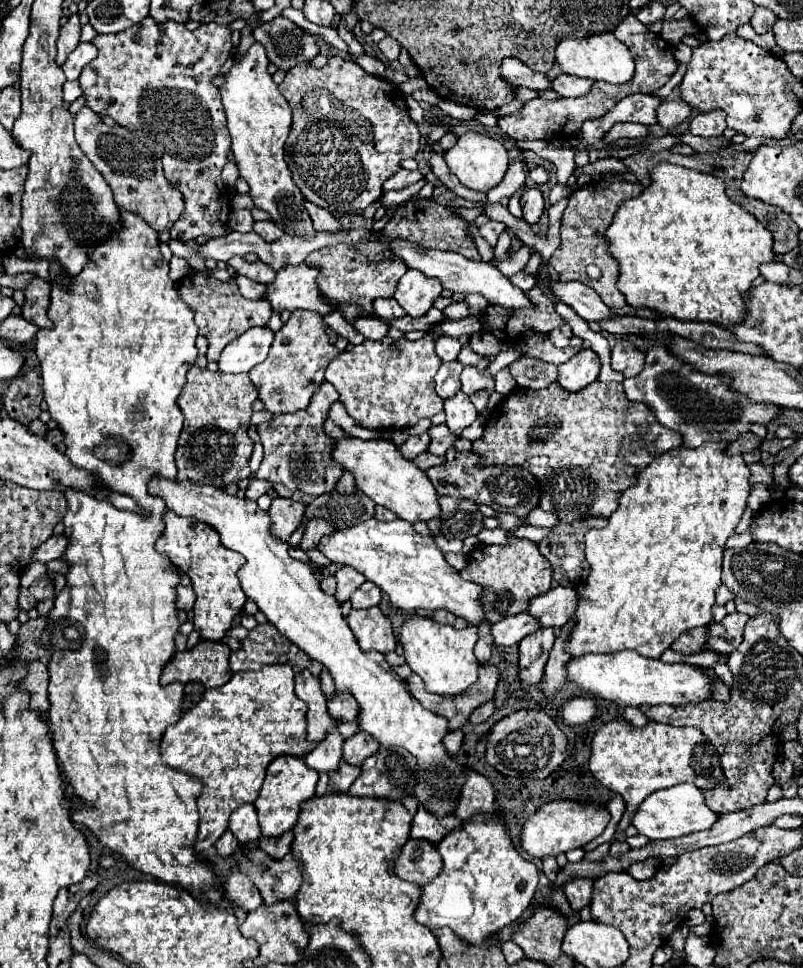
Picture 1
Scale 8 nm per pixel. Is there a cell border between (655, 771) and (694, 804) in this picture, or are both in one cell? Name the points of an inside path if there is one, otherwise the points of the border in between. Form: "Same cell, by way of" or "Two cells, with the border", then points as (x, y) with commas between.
Two cells, with the border (630, 824), (630, 820), (634, 817), (638, 806), (641, 806), (645, 797), (648, 797), (655, 791), (668, 789), (681, 783), (696, 785), (702, 791)

